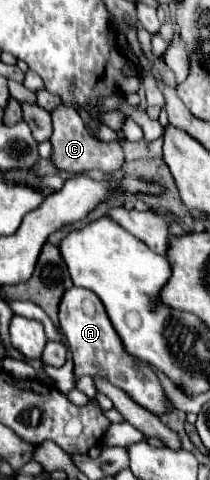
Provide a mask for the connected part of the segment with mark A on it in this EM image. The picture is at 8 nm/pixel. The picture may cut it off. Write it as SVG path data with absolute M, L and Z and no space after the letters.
M70 287L60 299L58 319L74 353L74 375L76 377L104 375L116 387L122 387L128 395L132 395L136 403L140 403L142 407L148 407L148 411L166 415L166 397L164 397L158 377L146 365L140 365L130 353L124 351L120 337L116 335L104 311L104 305L96 293L88 289L80 289L80 287Z

